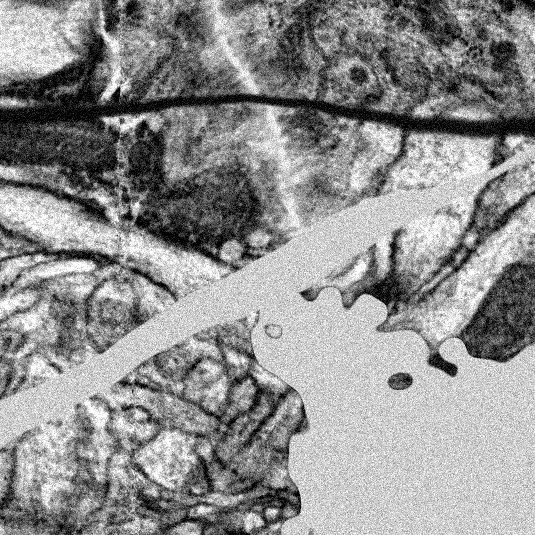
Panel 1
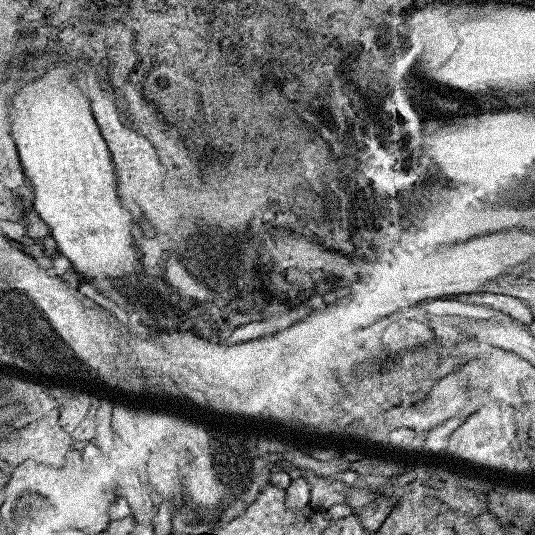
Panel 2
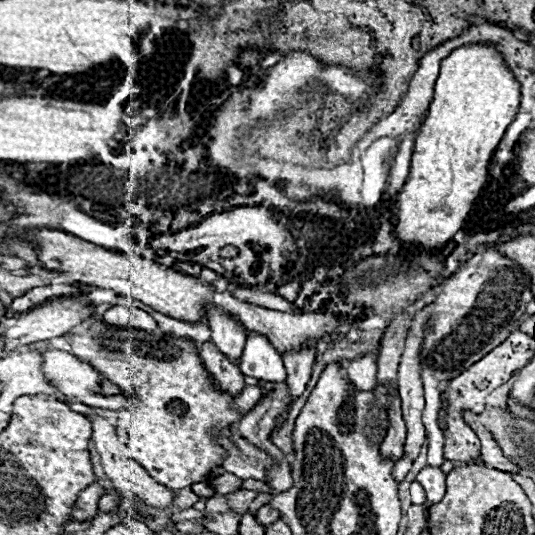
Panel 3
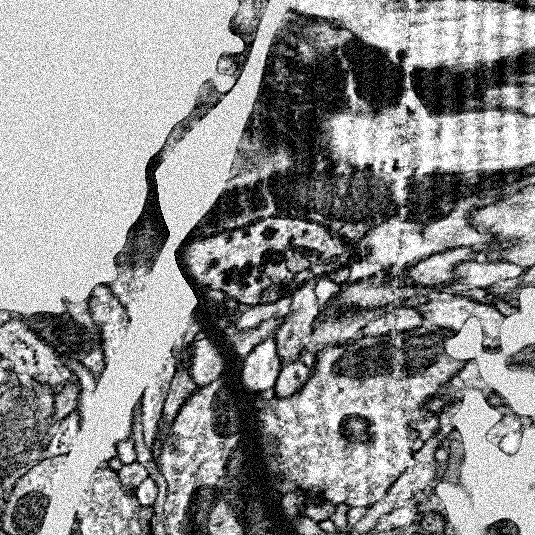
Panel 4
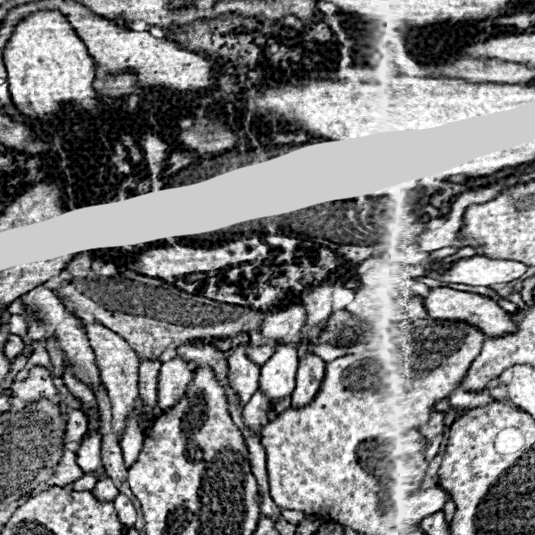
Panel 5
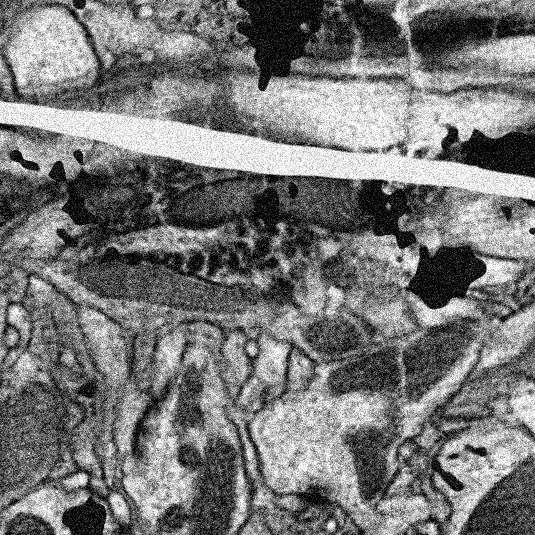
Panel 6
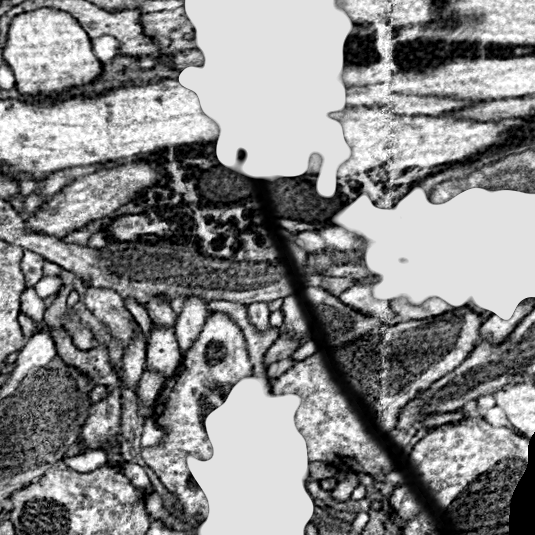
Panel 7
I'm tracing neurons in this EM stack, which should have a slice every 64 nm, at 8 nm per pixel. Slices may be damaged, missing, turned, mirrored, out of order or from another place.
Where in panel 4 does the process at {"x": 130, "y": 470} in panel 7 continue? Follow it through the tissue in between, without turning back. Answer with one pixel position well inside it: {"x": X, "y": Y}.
{"x": 148, "y": 492}

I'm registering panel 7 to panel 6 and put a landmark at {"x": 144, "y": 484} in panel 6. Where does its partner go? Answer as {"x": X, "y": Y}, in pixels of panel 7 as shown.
{"x": 164, "y": 452}

